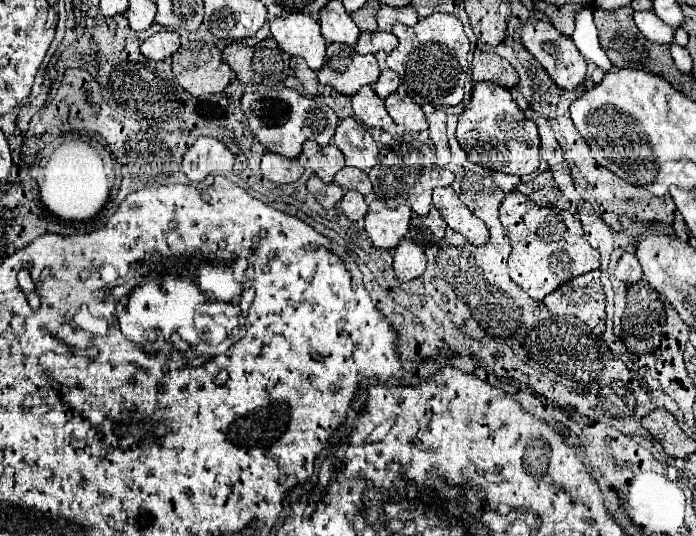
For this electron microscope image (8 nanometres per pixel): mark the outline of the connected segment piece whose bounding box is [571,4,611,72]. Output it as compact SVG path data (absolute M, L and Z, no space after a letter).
M585 4L583 10L577 14L577 22L575 22L575 32L571 34L571 40L575 42L577 50L585 56L585 60L593 62L595 66L599 66L603 72L611 70L611 62L605 56L603 48L599 46L597 40L597 28L593 24L593 14L591 14L591 6Z

